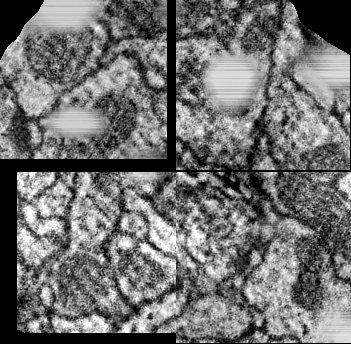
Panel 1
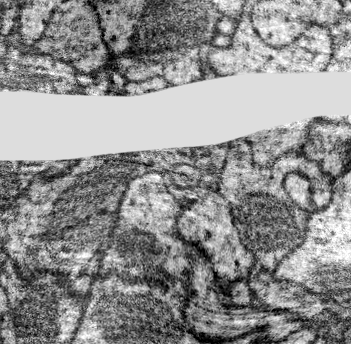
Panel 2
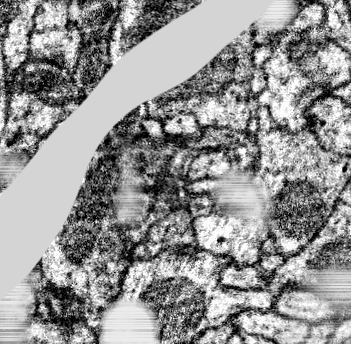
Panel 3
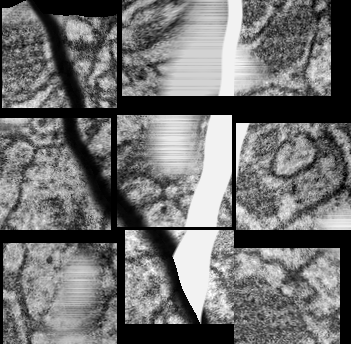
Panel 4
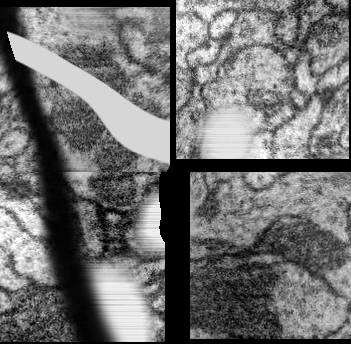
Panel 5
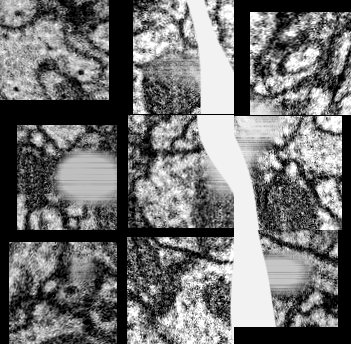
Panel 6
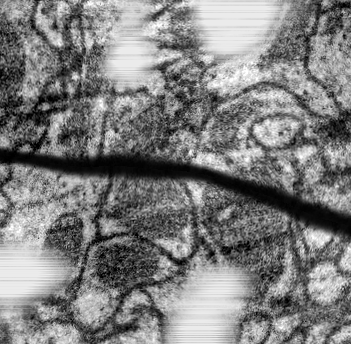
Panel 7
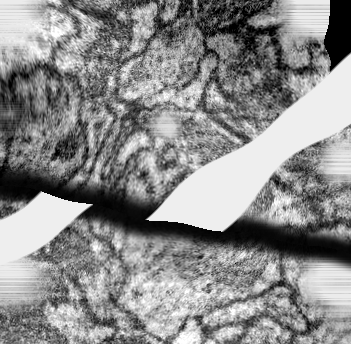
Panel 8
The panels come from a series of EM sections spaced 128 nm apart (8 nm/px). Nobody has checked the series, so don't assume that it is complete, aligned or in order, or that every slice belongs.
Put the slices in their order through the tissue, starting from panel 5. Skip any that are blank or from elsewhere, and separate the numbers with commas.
5, 8, 1, 3, 2, 6, 7, 4

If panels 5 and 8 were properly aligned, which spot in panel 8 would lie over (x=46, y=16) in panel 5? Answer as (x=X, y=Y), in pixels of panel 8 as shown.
(x=223, y=41)

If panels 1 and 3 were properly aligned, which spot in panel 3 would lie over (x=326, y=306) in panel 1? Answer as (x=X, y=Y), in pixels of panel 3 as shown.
(x=171, y=4)

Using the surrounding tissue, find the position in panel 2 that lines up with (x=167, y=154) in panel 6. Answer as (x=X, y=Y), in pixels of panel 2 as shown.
(x=193, y=208)

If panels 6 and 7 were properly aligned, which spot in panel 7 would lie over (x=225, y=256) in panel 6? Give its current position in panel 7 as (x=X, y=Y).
(x=108, y=220)

